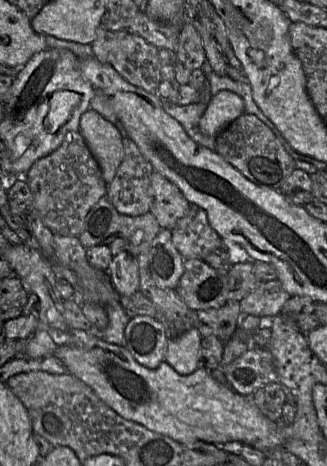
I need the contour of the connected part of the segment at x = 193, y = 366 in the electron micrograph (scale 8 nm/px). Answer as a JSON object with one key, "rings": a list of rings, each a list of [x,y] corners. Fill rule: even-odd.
{"rings":[[[192,328],[168,342],[165,362],[178,374],[186,376],[201,367],[201,341],[199,331]]]}

